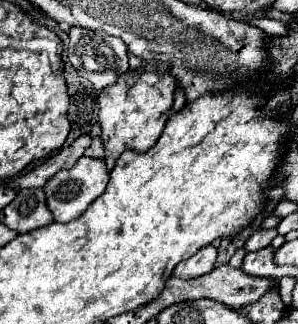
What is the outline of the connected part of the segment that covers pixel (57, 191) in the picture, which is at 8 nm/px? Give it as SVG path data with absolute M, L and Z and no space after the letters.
M81 157L81 161L75 167L55 173L55 177L51 177L51 181L47 181L45 185L47 205L53 211L55 221L69 223L71 219L79 217L99 195L103 195L107 181L109 181L109 173L105 169L105 161L93 157Z

